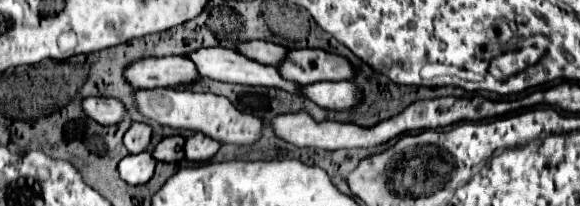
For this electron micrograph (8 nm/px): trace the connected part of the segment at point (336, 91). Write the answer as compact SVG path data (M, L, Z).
M322 81L304 85L302 95L324 109L336 109L336 111L354 109L362 101L358 97L358 85L354 85L354 81L338 81L338 83Z

